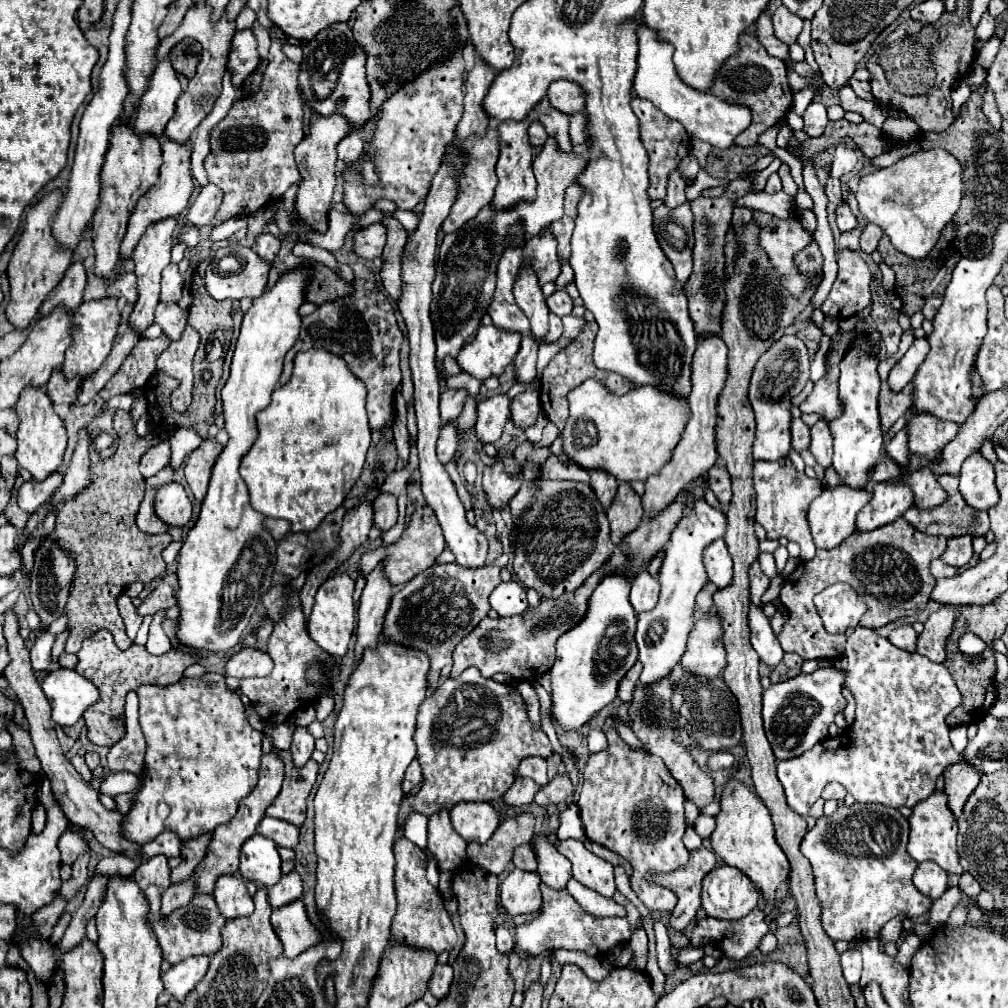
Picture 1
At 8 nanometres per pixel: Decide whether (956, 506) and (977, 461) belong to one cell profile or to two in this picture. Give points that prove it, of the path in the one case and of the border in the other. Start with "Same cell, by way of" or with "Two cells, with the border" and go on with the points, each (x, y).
Two cells, with the border (958, 475), (959, 489), (962, 493), (962, 496), (964, 497), (964, 500), (966, 500), (966, 502), (976, 510), (987, 511)

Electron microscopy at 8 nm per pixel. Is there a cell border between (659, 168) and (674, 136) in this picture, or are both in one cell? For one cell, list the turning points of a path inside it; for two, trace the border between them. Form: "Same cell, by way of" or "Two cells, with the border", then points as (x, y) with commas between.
Same cell, by way of (660, 151)

